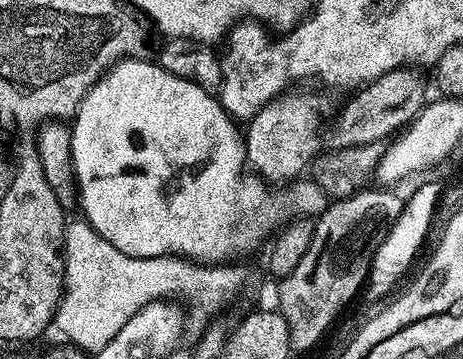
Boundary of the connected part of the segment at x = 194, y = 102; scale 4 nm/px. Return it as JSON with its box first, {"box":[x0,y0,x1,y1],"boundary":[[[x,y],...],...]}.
{"box":[70,58,328,266],"boundary":[[[127,58],[119,61],[103,79],[94,83],[73,117],[70,137],[72,138],[74,176],[78,179],[81,215],[86,223],[91,224],[104,239],[112,242],[116,250],[129,256],[140,258],[181,256],[203,266],[218,266],[223,262],[234,262],[237,261],[234,260],[237,256],[246,256],[249,252],[256,251],[262,243],[263,247],[283,224],[293,220],[295,216],[316,218],[326,209],[328,203],[326,191],[313,178],[295,178],[285,186],[271,186],[261,176],[247,170],[246,142],[243,133],[234,117],[222,107],[221,99],[217,95],[200,90],[200,86],[184,78],[176,78],[176,74],[168,74],[168,70],[164,70],[150,58]]]}

